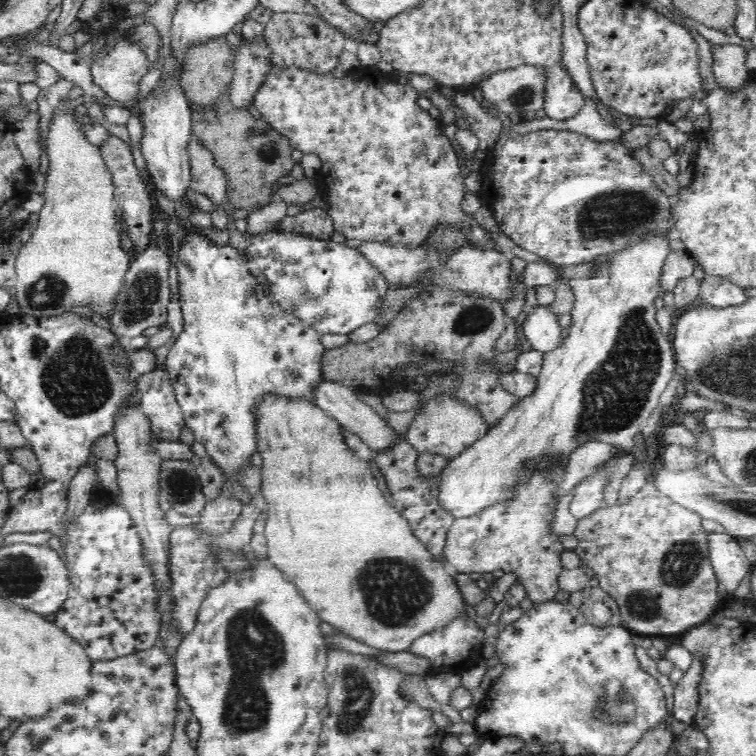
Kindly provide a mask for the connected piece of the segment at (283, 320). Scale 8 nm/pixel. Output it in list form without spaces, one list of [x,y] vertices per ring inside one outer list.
[[[187,226],[187,234],[185,236],[185,239],[183,240],[183,245],[181,246],[181,249],[179,250],[179,259],[176,262],[177,265],[177,272],[179,273],[179,303],[181,304],[181,310],[183,312],[183,319],[184,319],[184,329],[174,340],[174,344],[172,344],[172,347],[170,348],[166,360],[164,362],[164,365],[166,367],[167,371],[167,377],[168,380],[170,380],[170,386],[171,390],[174,390],[174,398],[176,401],[178,401],[178,406],[180,406],[180,409],[182,409],[182,418],[184,419],[184,424],[186,427],[190,428],[190,431],[194,432],[194,440],[195,442],[201,442],[207,450],[207,453],[211,456],[212,461],[214,461],[214,464],[218,467],[218,470],[222,471],[222,475],[226,477],[226,480],[230,478],[230,480],[239,480],[241,479],[242,475],[245,475],[245,472],[249,470],[249,468],[252,466],[252,454],[256,454],[256,451],[258,450],[258,439],[257,439],[257,408],[260,407],[260,404],[264,403],[264,400],[266,398],[270,398],[270,396],[273,396],[273,398],[282,398],[286,399],[286,402],[297,402],[298,399],[302,399],[302,402],[308,402],[308,403],[314,403],[316,404],[316,396],[315,392],[318,387],[321,386],[321,384],[324,384],[326,382],[326,378],[324,377],[323,370],[322,370],[322,359],[325,353],[326,348],[324,348],[324,345],[322,344],[320,334],[317,333],[314,330],[314,327],[311,327],[310,325],[304,324],[292,311],[285,312],[282,307],[279,306],[278,301],[271,298],[271,295],[266,295],[265,290],[263,288],[263,285],[258,283],[256,280],[256,277],[250,273],[248,270],[248,264],[246,264],[246,260],[242,256],[242,253],[240,252],[241,249],[233,248],[231,245],[225,245],[225,246],[217,246],[216,244],[213,244],[207,237],[202,235],[200,233],[200,230],[197,229],[194,226]]]

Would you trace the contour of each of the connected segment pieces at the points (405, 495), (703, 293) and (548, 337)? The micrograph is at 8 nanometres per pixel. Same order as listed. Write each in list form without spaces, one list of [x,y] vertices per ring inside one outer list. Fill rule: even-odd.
[[[405,439],[398,441],[385,451],[377,452],[375,462],[382,472],[392,495],[393,506],[410,523],[412,532],[416,538],[430,551],[430,556],[436,561],[444,564],[445,553],[443,552],[448,530],[454,522],[454,517],[447,514],[438,506],[438,499],[432,496],[430,483],[422,480],[421,473],[417,467],[418,451],[412,448]]]
[[[705,275],[700,283],[699,296],[708,306],[718,308],[740,306],[750,298],[746,296],[741,286],[722,277]]]
[[[539,305],[523,322],[525,338],[534,350],[549,353],[562,340],[562,327],[558,324],[558,314],[549,307]]]

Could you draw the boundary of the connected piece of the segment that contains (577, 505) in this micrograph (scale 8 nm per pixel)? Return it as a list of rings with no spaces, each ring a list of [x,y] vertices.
[[[602,462],[592,475],[586,476],[575,487],[569,511],[578,519],[586,518],[603,505],[603,494],[609,483],[609,465]]]

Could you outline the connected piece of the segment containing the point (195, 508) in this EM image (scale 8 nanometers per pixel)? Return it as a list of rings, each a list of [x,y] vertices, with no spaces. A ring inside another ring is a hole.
[[[166,460],[159,464],[160,496],[184,516],[196,516],[208,499],[191,460]]]

